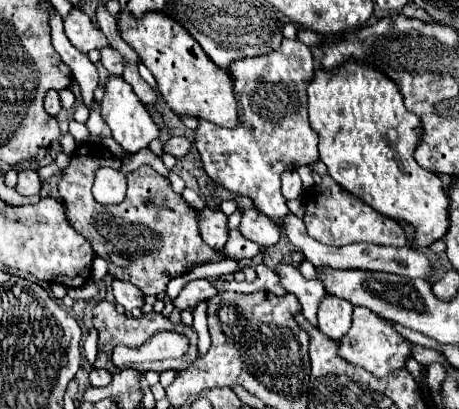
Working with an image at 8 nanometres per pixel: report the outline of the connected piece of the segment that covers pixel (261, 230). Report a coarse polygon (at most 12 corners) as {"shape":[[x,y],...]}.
{"shape":[[256,209],[242,213],[246,239],[276,245],[282,229]]}

